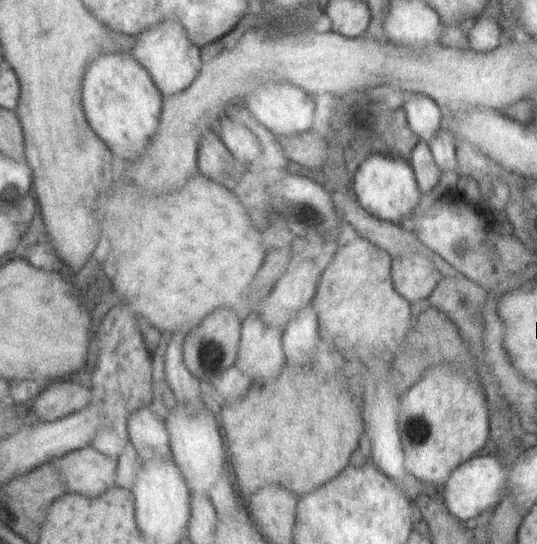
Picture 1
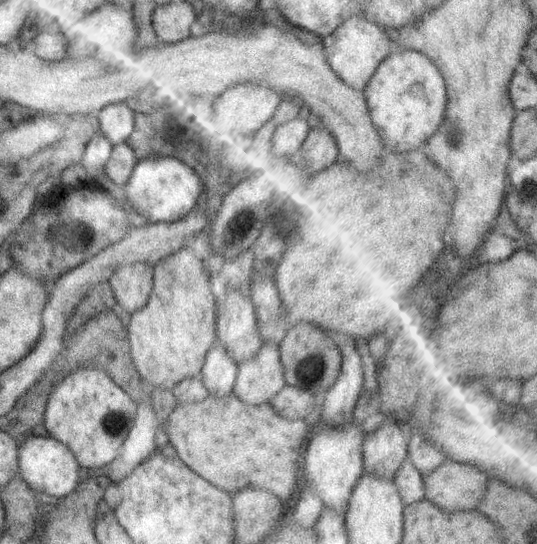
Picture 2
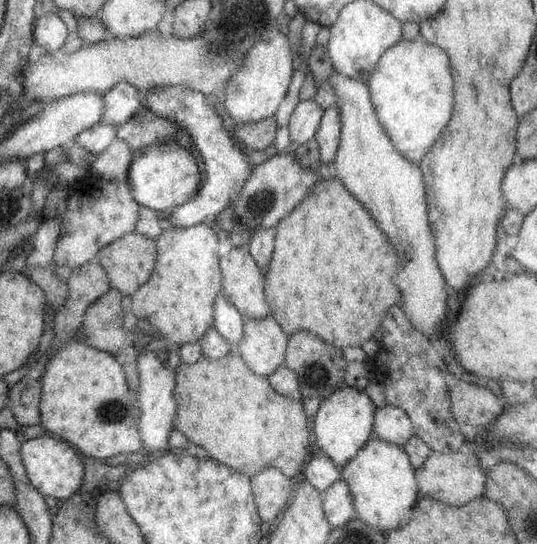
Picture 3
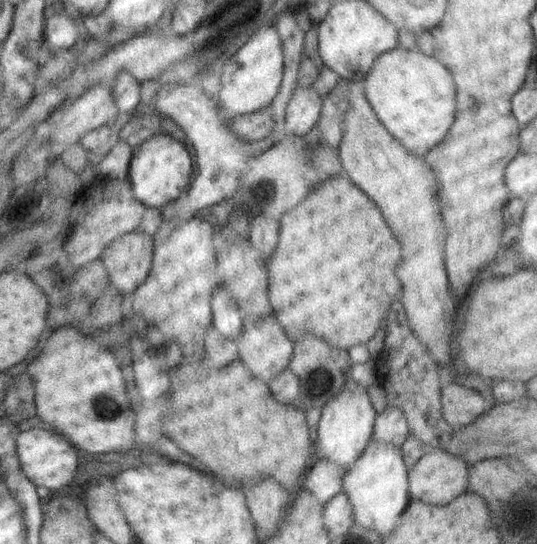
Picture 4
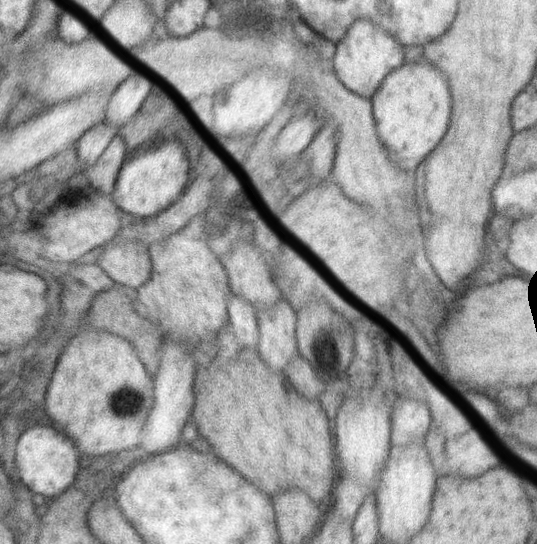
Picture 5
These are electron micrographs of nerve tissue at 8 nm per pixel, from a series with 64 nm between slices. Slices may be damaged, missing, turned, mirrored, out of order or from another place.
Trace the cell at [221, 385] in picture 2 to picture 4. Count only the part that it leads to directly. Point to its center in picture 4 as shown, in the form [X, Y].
[226, 317]

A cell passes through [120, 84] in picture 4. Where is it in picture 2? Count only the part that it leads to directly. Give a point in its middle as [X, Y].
[117, 123]

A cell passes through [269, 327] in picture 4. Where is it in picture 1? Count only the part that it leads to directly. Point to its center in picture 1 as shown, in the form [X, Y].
[259, 355]

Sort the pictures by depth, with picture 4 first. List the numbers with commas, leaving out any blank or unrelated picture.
4, 3, 5, 1, 2

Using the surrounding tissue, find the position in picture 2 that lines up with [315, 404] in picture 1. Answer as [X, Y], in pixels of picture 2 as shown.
[206, 419]

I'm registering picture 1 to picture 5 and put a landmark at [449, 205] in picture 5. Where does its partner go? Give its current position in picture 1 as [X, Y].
[75, 187]

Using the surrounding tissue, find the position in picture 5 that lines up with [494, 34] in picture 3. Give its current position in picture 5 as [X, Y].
[498, 57]

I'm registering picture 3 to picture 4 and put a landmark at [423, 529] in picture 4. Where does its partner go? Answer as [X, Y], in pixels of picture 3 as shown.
[435, 528]

